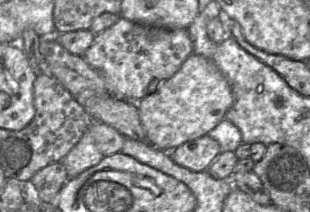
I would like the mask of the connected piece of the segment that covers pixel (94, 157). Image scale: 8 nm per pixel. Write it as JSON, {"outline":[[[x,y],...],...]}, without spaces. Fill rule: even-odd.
{"outline":[[[86,131],[80,141],[62,160],[69,178],[75,178],[83,171],[97,165],[105,156],[96,147],[94,138]]]}

